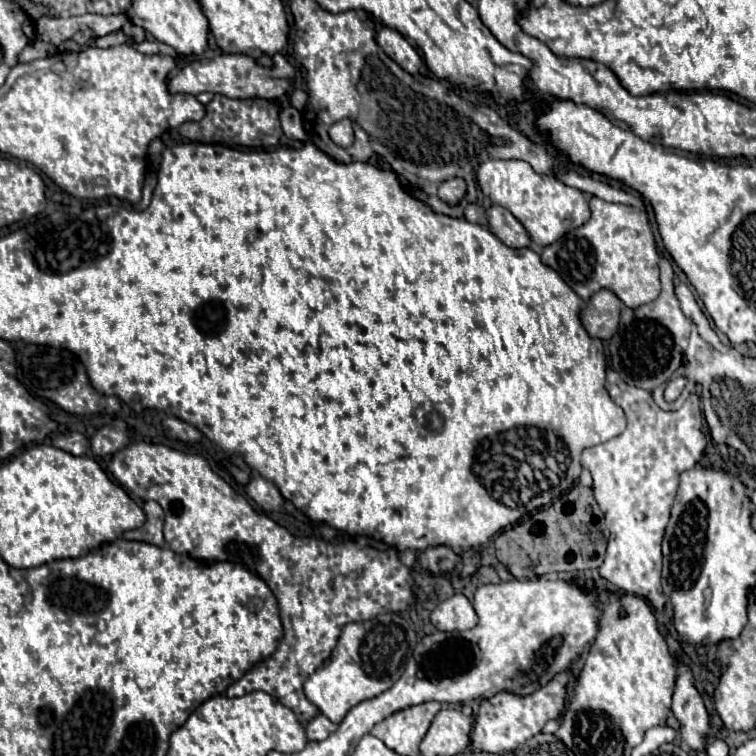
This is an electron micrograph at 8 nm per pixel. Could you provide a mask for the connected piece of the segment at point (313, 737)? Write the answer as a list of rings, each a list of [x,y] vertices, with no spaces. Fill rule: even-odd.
[[[318,713],[308,725],[306,725],[306,737],[310,741],[322,741],[326,739],[330,733],[334,733],[334,729],[338,729],[336,723],[332,723],[326,715]]]

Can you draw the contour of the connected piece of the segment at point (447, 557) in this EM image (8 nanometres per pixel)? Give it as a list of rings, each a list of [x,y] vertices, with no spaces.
[[[436,545],[436,547],[428,547],[426,551],[422,551],[418,561],[430,573],[450,573],[460,561],[460,555],[454,553],[446,545]]]

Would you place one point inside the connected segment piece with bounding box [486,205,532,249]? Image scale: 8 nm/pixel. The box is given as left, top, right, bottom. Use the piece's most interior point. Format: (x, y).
(503, 224)

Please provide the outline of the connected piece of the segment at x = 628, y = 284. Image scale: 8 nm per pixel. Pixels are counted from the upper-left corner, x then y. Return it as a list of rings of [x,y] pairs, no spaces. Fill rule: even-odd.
[[[598,197],[590,199],[590,211],[592,217],[582,227],[544,247],[542,263],[552,267],[584,301],[600,289],[614,291],[632,309],[654,301],[660,293],[658,253],[646,215],[636,207],[608,203]]]

